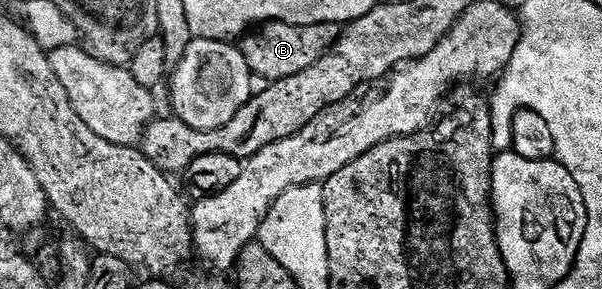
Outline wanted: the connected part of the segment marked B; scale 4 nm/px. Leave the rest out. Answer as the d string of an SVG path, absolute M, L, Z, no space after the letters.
M266 22L260 28L246 33L240 39L241 55L247 60L250 70L258 79L265 78L266 83L278 82L287 76L295 76L311 68L336 45L342 34L342 27L336 22L318 26L292 26L282 22Z

